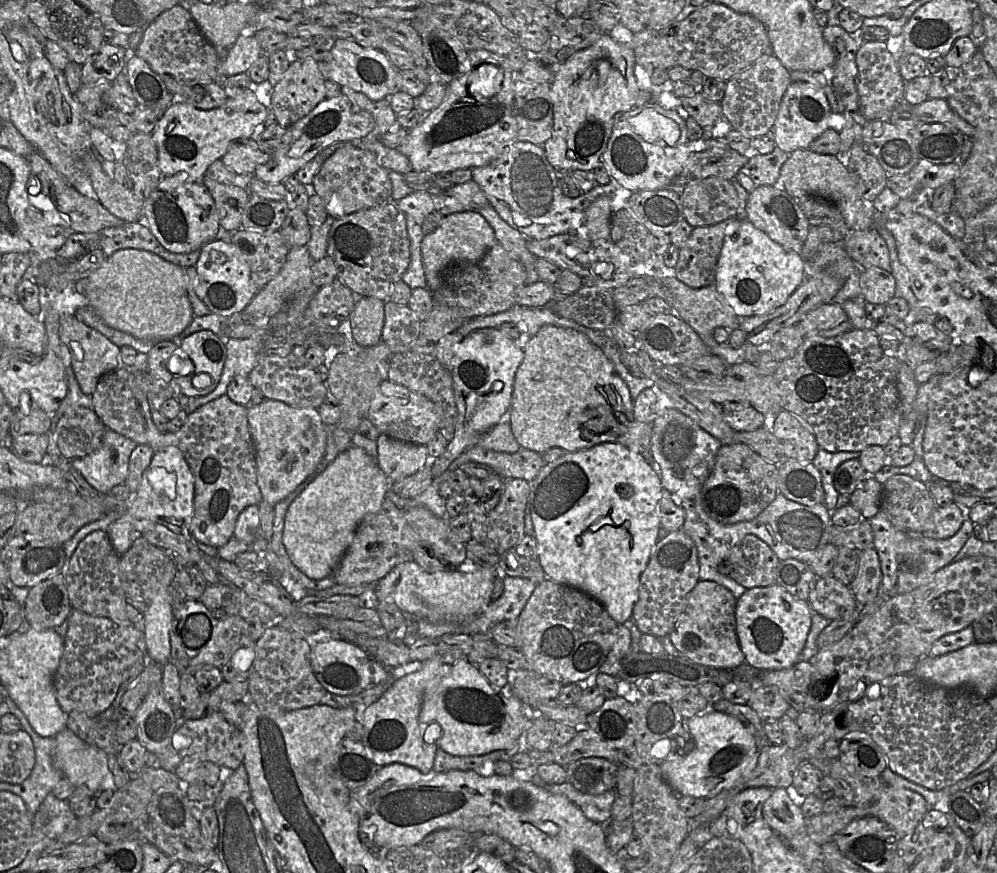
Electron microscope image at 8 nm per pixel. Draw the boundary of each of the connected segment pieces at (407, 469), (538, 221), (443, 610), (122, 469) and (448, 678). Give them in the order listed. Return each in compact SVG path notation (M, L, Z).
M380 434L377 439L377 463L390 481L410 476L430 465L426 445L407 443Z
M516 142L515 144L511 145L507 151L497 160L493 161L492 163L488 164L487 166L479 166L475 170L475 179L478 180L481 187L484 189L486 194L489 196L491 202L495 206L496 210L500 213L500 215L506 219L511 225L513 225L517 230L519 230L522 234L526 236L538 236L538 237L549 237L553 235L561 235L564 233L569 233L570 231L574 230L576 227L580 227L583 225L585 221L585 217L587 214L587 211L591 204L594 202L594 200L610 200L612 199L615 203L615 194L616 189L614 187L614 177L612 184L609 185L602 185L598 187L596 190L590 191L590 192L584 192L582 195L576 197L576 198L568 198L565 195L562 194L562 191L559 189L559 183L558 183L558 174L557 171L552 166L551 162L549 161L549 158L544 150L544 147L542 145L536 145L532 144L530 142Z
M414 560L395 566L374 588L378 601L394 603L402 613L410 613L429 622L451 622L469 619L482 611L491 602L493 582L497 568L476 570L451 570L427 572Z
M106 428L101 446L95 452L83 458L72 459L70 462L92 487L101 493L108 493L114 486L123 484L126 481L129 459L137 445L130 438Z
M458 660L452 665L450 672L441 677L440 683L423 698L419 715L420 727L423 729L423 739L434 742L445 752L454 756L482 755L495 750L509 749L521 738L526 745L526 735L530 722L538 713L515 696L509 695L509 684L500 688L492 686L487 678L466 660Z

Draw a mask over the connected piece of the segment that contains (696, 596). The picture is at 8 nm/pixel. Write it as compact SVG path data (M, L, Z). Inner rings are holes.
M699 580L688 594L682 612L668 634L675 649L691 661L704 666L720 670L744 668L745 656L736 634L736 601L725 587L713 581Z

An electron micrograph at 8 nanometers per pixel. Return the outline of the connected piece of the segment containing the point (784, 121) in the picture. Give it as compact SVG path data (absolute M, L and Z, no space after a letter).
M791 83L782 99L774 135L781 151L800 152L828 129L829 105L823 94L812 83Z

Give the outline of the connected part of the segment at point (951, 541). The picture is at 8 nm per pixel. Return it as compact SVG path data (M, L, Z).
M881 510L868 521L873 531L874 547L880 559L881 594L888 594L888 597L909 592L928 583L938 570L954 561L956 554L972 535L974 525L968 518L963 521L960 529L953 536L933 539L924 536L920 531L899 530Z

